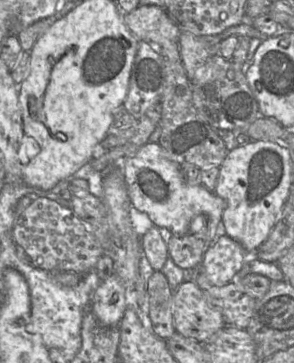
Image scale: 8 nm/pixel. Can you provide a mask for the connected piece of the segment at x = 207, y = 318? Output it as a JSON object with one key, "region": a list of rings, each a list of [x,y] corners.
{"region":[[[187,278],[173,291],[172,316],[176,332],[202,344],[225,326],[222,313],[210,304],[192,278]]]}

